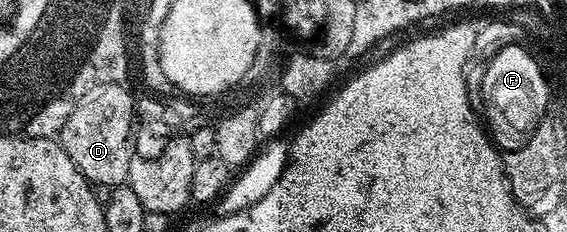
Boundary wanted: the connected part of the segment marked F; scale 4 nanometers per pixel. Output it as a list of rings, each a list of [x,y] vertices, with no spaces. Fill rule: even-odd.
[[[512,42],[495,53],[493,60],[486,65],[480,95],[480,107],[485,107],[483,120],[493,142],[502,150],[521,149],[531,134],[538,128],[550,106],[550,85],[543,73],[542,65],[525,48]]]

